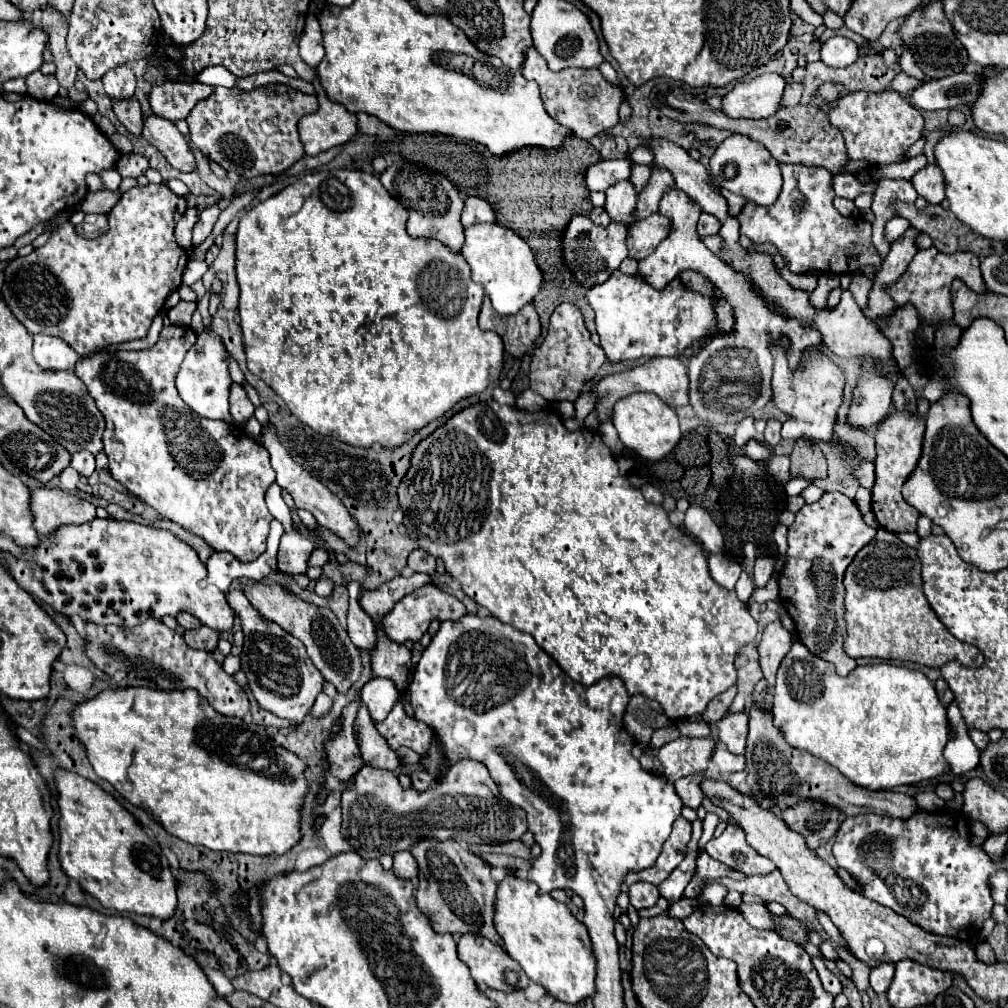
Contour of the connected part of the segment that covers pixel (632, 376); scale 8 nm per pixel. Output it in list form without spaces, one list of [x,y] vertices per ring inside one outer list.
[[[650,358],[646,364],[600,378],[600,382],[594,386],[594,392],[598,396],[594,412],[598,414],[598,424],[604,424],[612,420],[614,404],[634,392],[652,392],[660,400],[664,400],[664,404],[668,404],[670,408],[686,406],[688,404],[688,372],[682,360],[678,358]]]

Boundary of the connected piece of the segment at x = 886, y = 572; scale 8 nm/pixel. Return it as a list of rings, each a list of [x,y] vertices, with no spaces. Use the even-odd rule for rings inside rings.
[[[878,528],[874,540],[866,544],[856,554],[856,560],[848,566],[844,576],[846,586],[846,624],[848,638],[844,642],[844,650],[850,658],[872,656],[882,660],[900,660],[900,662],[916,662],[928,668],[942,668],[948,662],[960,662],[966,668],[980,668],[984,662],[982,652],[976,646],[968,646],[954,638],[944,624],[938,620],[936,612],[930,608],[926,594],[922,590],[922,562],[916,554],[916,548],[906,546],[896,534]]]

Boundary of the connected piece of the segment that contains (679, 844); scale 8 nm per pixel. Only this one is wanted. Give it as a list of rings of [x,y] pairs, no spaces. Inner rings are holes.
[[[680,816],[680,818],[674,822],[674,826],[672,826],[672,836],[664,842],[664,848],[662,848],[658,860],[654,862],[654,866],[644,868],[644,870],[640,870],[640,872],[628,872],[628,874],[624,876],[624,882],[626,882],[628,886],[634,884],[634,882],[640,882],[640,880],[652,882],[652,884],[656,884],[656,886],[658,886],[660,882],[664,882],[664,880],[670,876],[670,872],[684,860],[686,848],[688,848],[688,842],[690,842],[690,836],[692,836],[692,824],[690,824],[686,818]]]

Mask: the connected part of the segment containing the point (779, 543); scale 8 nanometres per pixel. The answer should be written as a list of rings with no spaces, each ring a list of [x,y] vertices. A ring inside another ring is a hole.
[[[778,524],[774,528],[774,542],[776,542],[776,548],[778,548],[778,554],[786,554],[788,550],[788,541],[787,541],[788,528]]]

